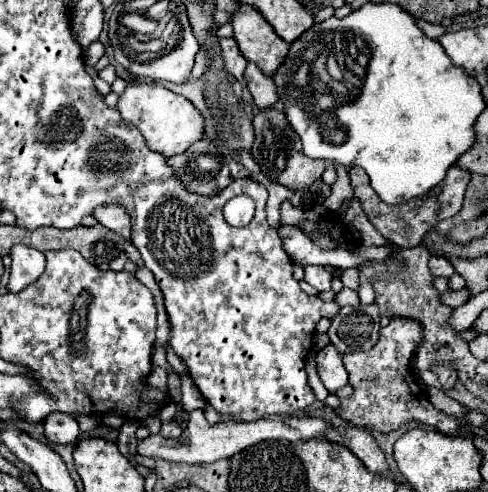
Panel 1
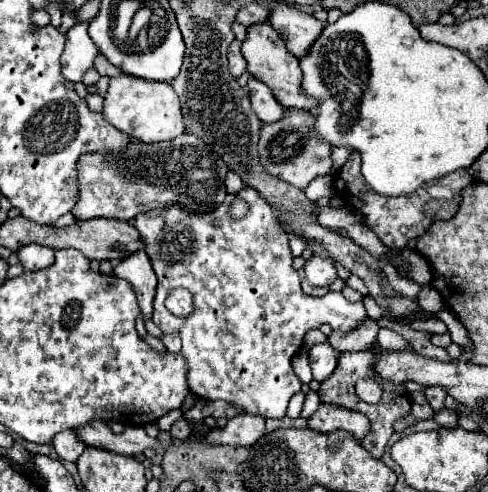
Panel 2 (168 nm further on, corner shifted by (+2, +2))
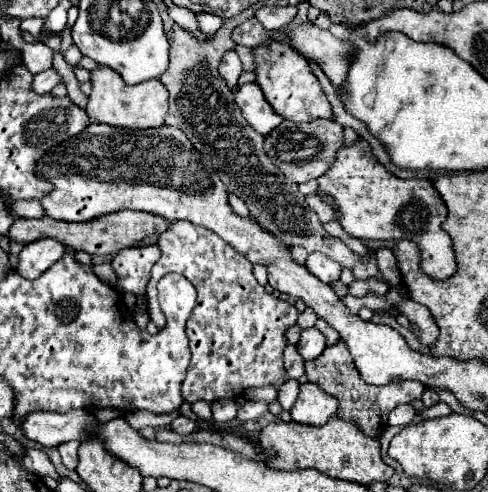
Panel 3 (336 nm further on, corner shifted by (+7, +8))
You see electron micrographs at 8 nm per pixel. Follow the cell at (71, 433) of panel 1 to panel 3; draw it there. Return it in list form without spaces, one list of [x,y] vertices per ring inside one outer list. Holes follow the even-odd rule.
[[[70,440],[70,442],[64,442],[58,446],[60,454],[62,454],[62,462],[68,470],[76,470],[76,464],[78,464],[78,446],[80,446],[80,440]]]

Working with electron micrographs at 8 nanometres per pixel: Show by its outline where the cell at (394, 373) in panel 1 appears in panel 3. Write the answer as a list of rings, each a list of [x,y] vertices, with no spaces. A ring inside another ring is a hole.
[[[338,340],[336,344],[332,346],[326,346],[324,352],[316,358],[316,360],[310,360],[304,364],[304,370],[306,370],[306,378],[310,382],[316,382],[326,394],[334,396],[338,400],[338,416],[340,418],[346,418],[346,420],[352,420],[354,424],[358,424],[368,436],[372,438],[378,438],[386,426],[388,426],[388,414],[400,406],[400,404],[408,404],[412,400],[418,400],[424,392],[424,384],[418,382],[416,388],[378,388],[378,386],[368,386],[356,366],[352,364],[352,358],[350,358],[350,352],[346,348],[346,344],[342,340]]]

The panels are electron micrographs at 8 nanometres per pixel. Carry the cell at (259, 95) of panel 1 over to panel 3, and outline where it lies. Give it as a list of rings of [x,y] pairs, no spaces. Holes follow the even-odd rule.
[[[256,82],[240,86],[234,92],[234,100],[242,110],[244,118],[248,120],[248,124],[262,136],[268,136],[284,120],[282,116],[276,116],[276,112],[272,112],[272,106],[266,102]]]

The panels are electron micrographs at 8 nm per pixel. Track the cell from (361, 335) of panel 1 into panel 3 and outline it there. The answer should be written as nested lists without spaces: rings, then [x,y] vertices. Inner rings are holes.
[[[320,318],[316,320],[316,328],[326,336],[326,344],[336,344],[334,340],[338,340],[338,338],[340,338],[340,336],[338,336],[338,332],[336,332],[330,324],[326,324],[324,320],[320,320]]]

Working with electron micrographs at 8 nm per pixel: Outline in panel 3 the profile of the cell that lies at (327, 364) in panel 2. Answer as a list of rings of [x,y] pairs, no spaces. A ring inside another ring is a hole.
[[[304,328],[300,332],[300,342],[296,348],[304,360],[314,360],[326,348],[326,340],[322,332],[318,332],[316,328]]]

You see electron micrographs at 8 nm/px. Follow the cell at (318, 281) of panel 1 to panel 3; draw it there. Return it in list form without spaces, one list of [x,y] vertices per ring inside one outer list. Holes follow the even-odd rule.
[[[320,252],[308,256],[306,268],[308,268],[318,280],[322,280],[322,282],[326,282],[326,284],[336,282],[336,280],[340,278],[340,274],[342,274],[342,264],[334,262],[332,258],[328,258],[328,256],[320,254]]]

